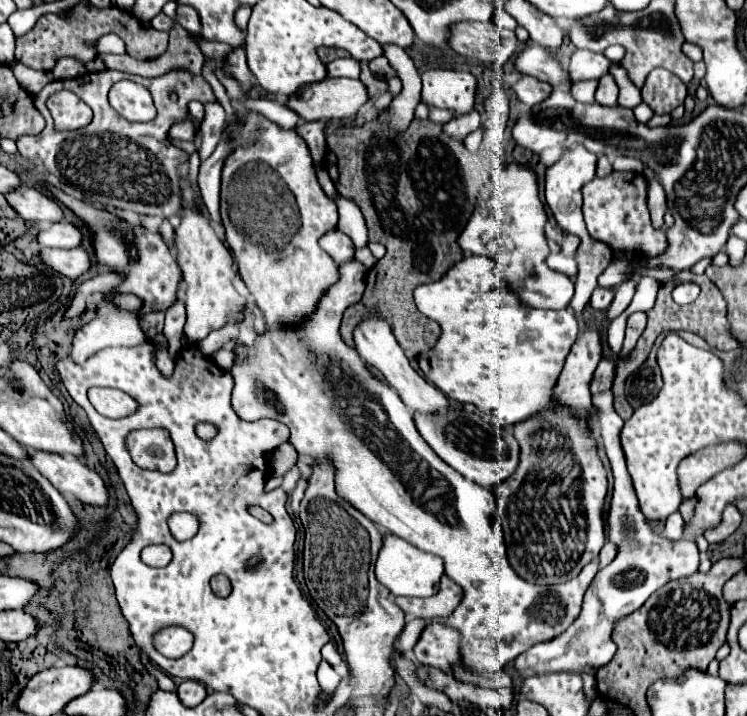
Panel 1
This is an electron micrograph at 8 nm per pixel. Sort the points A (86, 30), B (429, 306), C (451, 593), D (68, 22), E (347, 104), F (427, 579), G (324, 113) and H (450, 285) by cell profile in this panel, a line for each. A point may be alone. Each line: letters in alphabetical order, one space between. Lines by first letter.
A D
B H
C
E G
F

